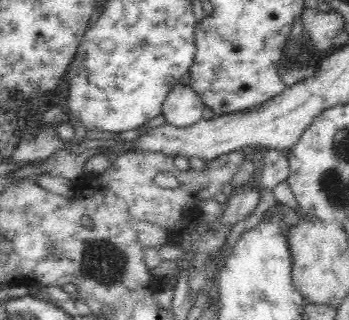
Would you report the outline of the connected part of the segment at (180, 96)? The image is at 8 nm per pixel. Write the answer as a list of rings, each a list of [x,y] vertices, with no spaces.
[[[177,81],[162,104],[165,123],[184,129],[201,121],[203,101],[197,97],[191,85],[181,85]]]

